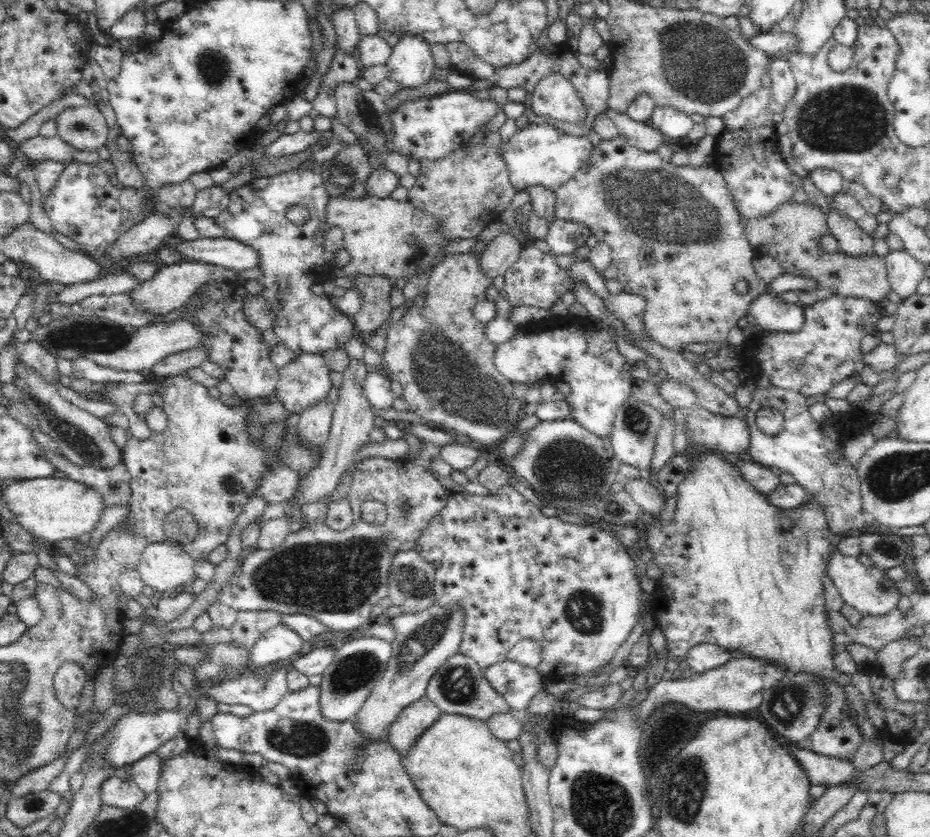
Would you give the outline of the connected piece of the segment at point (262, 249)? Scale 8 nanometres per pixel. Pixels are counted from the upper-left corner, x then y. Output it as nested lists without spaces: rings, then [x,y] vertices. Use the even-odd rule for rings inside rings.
[[[318,165],[309,170],[288,169],[274,176],[258,177],[233,191],[228,189],[230,203],[224,212],[215,217],[199,216],[194,221],[201,238],[236,240],[258,253],[258,264],[254,267],[260,269],[260,276],[256,281],[262,285],[260,296],[274,313],[271,329],[276,333],[278,344],[287,346],[296,355],[310,353],[323,356],[323,352],[327,350],[344,348],[344,343],[355,336],[353,321],[335,307],[333,298],[324,293],[316,295],[310,290],[313,284],[322,284],[331,278],[335,266],[333,256],[343,248],[343,233],[338,226],[331,226],[322,245],[318,245],[316,241],[318,234],[324,234],[322,228],[327,223],[326,202],[329,196],[320,170],[322,167]],[[290,204],[302,204],[304,208],[308,208],[311,219],[306,220],[302,226],[290,224],[286,220],[286,210]]]

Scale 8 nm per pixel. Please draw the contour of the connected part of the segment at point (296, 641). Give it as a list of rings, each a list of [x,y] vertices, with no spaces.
[[[278,625],[264,632],[250,649],[251,668],[276,666],[289,663],[294,654],[300,652],[303,640],[292,629]]]

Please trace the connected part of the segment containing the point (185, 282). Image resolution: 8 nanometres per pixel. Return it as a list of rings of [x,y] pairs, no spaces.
[[[178,261],[174,264],[163,265],[157,272],[148,280],[142,281],[131,293],[133,304],[142,310],[149,310],[155,314],[157,319],[162,318],[170,310],[180,308],[186,304],[186,300],[196,293],[202,285],[208,283],[217,283],[220,281],[237,280],[237,272],[230,270],[224,266],[208,264],[202,261]]]

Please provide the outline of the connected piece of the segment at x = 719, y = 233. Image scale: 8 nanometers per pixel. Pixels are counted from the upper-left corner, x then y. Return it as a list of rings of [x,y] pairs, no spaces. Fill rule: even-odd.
[[[619,134],[614,138],[608,138],[600,140],[599,144],[594,146],[592,154],[588,157],[588,160],[582,164],[580,170],[576,171],[570,177],[570,180],[566,184],[560,186],[555,190],[556,193],[556,216],[558,219],[573,220],[574,222],[580,222],[585,224],[586,227],[592,231],[592,235],[600,239],[600,241],[608,244],[611,248],[611,264],[618,268],[617,280],[622,284],[622,290],[624,292],[640,294],[646,299],[645,311],[643,314],[643,323],[648,334],[652,340],[658,342],[662,346],[672,349],[676,352],[684,352],[686,346],[692,343],[727,343],[728,332],[731,328],[737,326],[738,320],[743,316],[748,316],[752,300],[759,294],[762,294],[768,290],[768,283],[762,281],[756,271],[754,271],[754,265],[752,260],[756,256],[756,252],[751,247],[751,244],[746,237],[744,231],[744,219],[741,214],[736,210],[734,202],[730,199],[726,183],[724,183],[724,177],[720,174],[718,169],[708,164],[701,166],[677,166],[671,161],[662,160],[656,151],[644,152],[634,146],[632,146],[624,137]],[[738,280],[745,280],[748,283],[748,290],[746,293],[739,294],[734,288]]]

